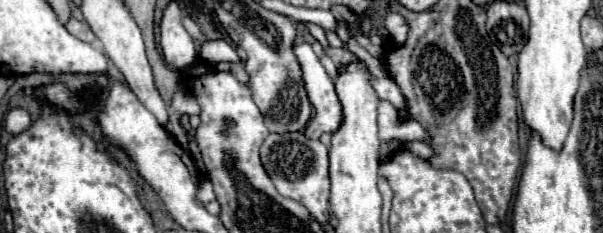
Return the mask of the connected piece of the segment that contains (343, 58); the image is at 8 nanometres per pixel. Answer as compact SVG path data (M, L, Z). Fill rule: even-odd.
M328 47L328 49L326 49L326 53L328 53L328 56L337 65L345 65L353 60L358 59L358 57L354 53L350 52L348 49L344 47L340 48Z

